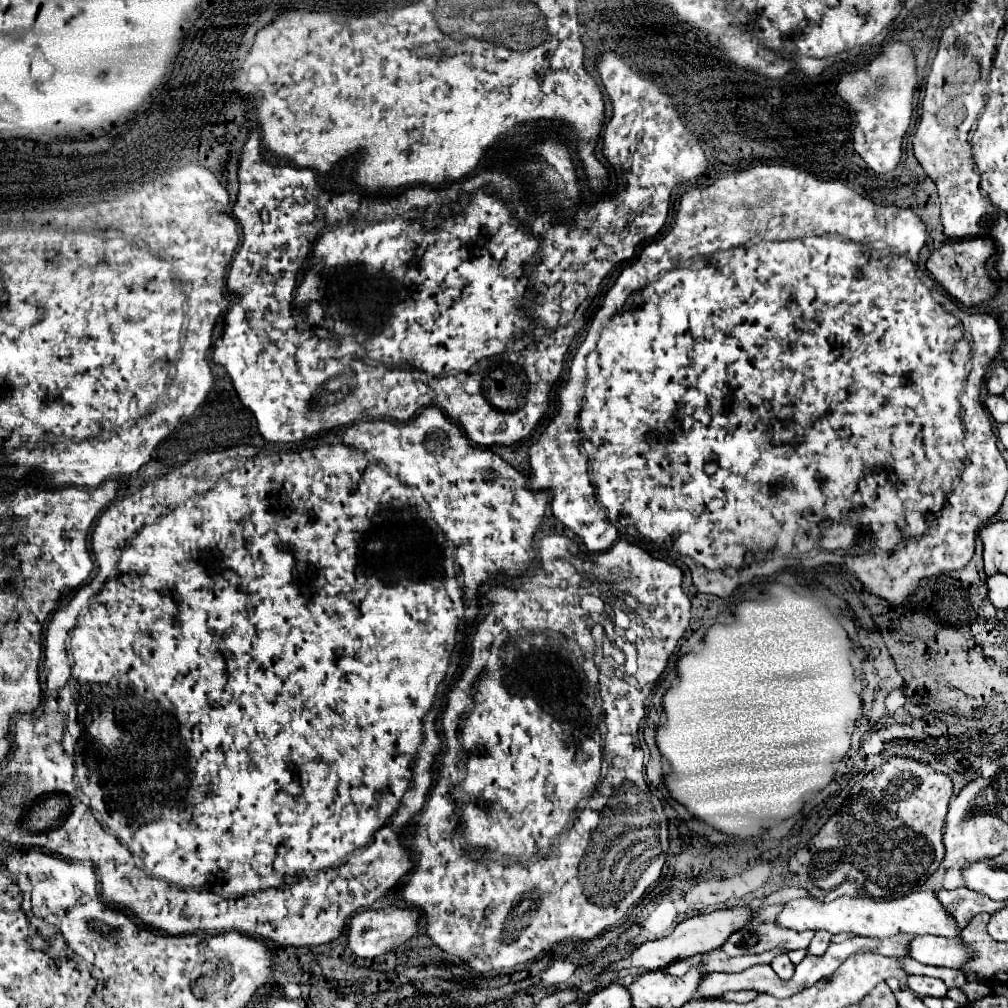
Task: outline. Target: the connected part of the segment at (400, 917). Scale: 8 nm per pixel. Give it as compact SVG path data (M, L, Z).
M384 907L378 911L360 911L350 919L350 925L346 927L348 933L348 949L362 957L362 959L372 959L382 953L388 953L402 943L406 943L412 935L416 935L416 923L418 923L418 911L414 909L400 909L400 907Z

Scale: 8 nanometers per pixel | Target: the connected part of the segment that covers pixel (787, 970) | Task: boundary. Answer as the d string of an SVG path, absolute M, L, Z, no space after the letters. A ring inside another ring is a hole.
M786 953L778 955L770 965L772 965L772 969L778 973L778 977L784 979L784 981L788 981L788 979L794 975L794 963L788 959Z

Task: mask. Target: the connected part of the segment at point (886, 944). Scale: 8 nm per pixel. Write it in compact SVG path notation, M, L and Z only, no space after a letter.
M900 933L900 935L894 935L894 937L886 937L882 941L878 941L878 951L880 955L886 955L886 957L904 957L908 955L908 941L912 937Z

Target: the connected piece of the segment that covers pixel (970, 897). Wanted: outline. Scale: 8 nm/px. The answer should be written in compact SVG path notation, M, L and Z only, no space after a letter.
M956 889L956 891L942 891L940 895L942 905L948 909L948 913L952 913L958 921L960 927L966 927L968 921L972 917L976 917L978 913L996 913L1002 907L1006 907L1004 901L994 901L990 897L984 897L976 891L970 889Z

